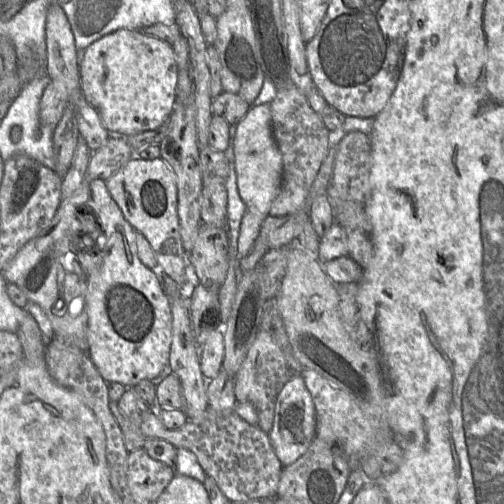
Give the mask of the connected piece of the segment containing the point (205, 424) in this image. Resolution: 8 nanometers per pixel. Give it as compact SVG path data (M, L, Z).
M208 409L199 418L188 420L182 427L167 429L156 410L144 415L141 423L144 436L163 439L178 448L193 452L207 476L212 477L220 490L232 502L273 500L277 497L283 466L272 447L268 433L258 425L250 425L235 412Z

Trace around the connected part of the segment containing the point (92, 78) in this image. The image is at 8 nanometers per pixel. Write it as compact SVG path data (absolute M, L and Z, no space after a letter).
M137 30L109 33L84 51L79 64L81 89L111 135L131 136L166 123L176 100L178 68L173 48Z

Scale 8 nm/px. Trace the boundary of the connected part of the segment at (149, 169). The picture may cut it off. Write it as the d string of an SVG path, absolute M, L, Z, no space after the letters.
M134 156L118 172L104 181L124 218L149 242L158 270L179 285L186 285L189 281L191 285L195 284L180 235L176 177L167 163L161 157L144 160Z

